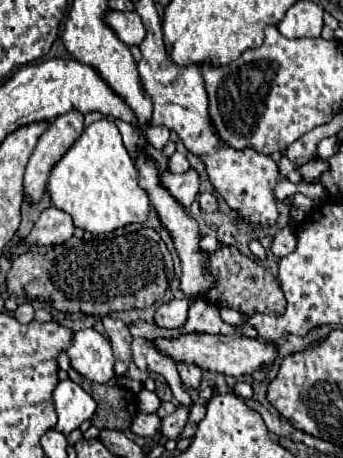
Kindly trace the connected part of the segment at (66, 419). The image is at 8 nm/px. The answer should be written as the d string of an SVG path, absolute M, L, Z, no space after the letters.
M63 379L57 383L53 391L55 411L57 411L57 425L55 431L69 435L73 429L77 429L83 421L91 419L95 413L95 401L89 393L85 393L77 383L71 379Z

